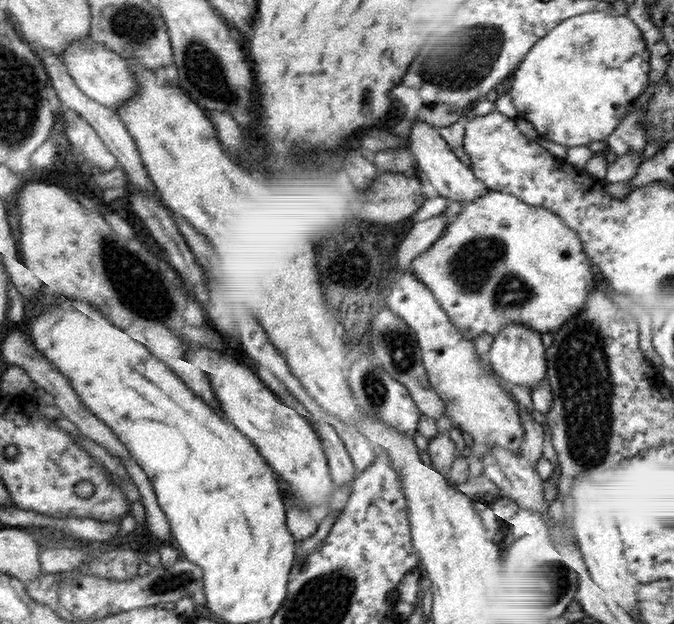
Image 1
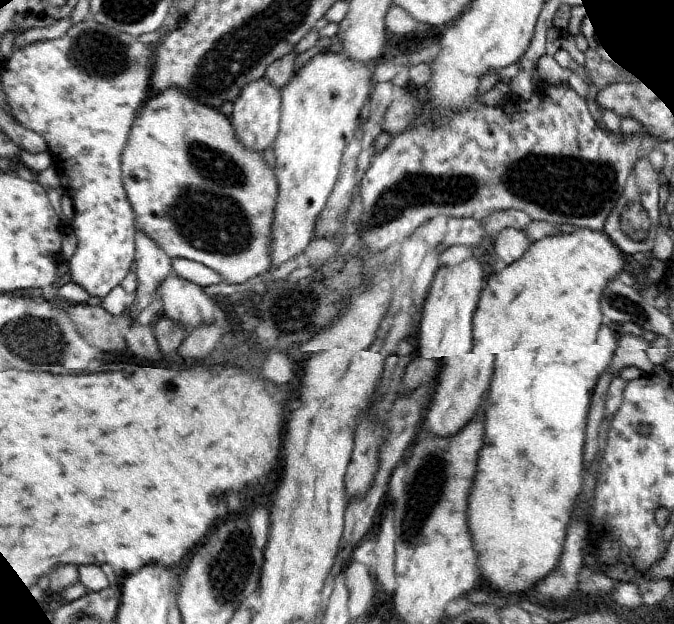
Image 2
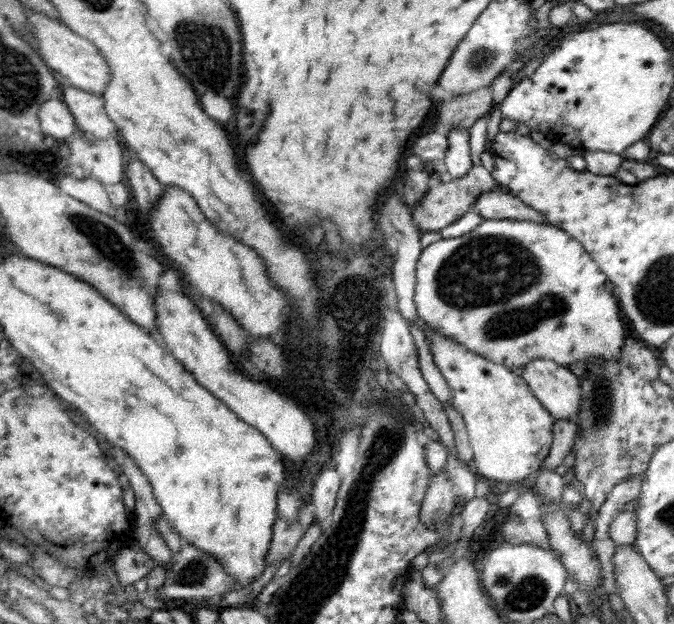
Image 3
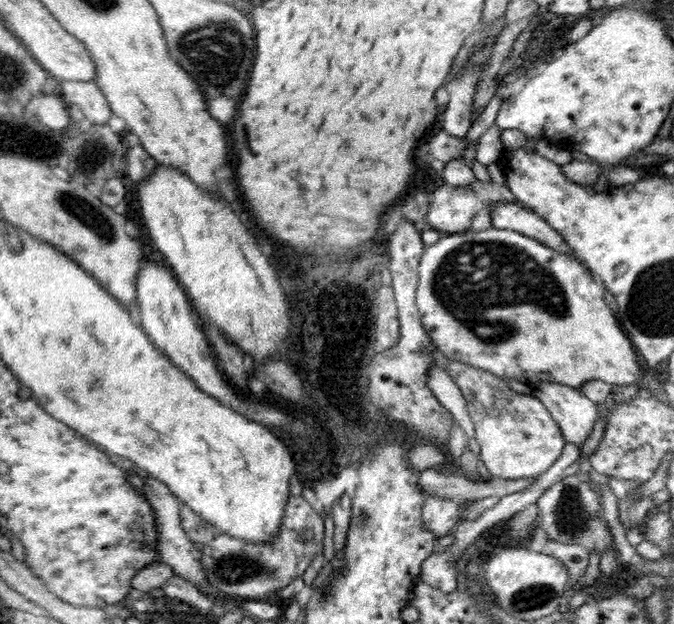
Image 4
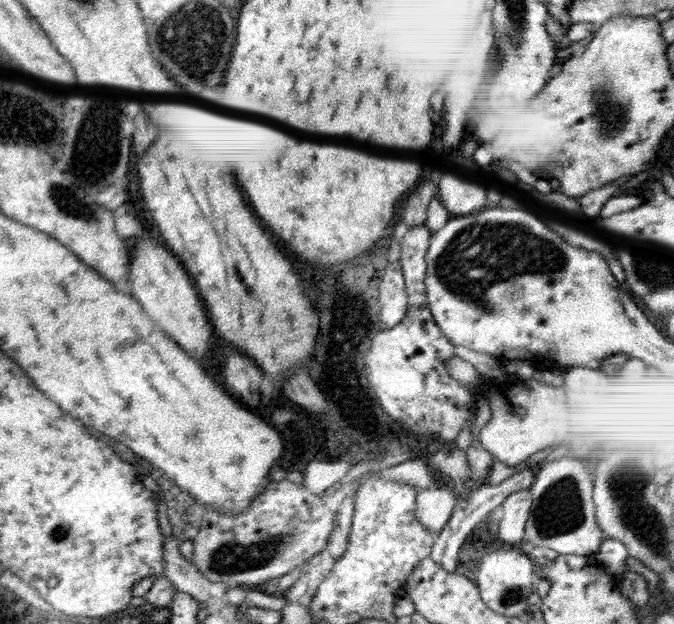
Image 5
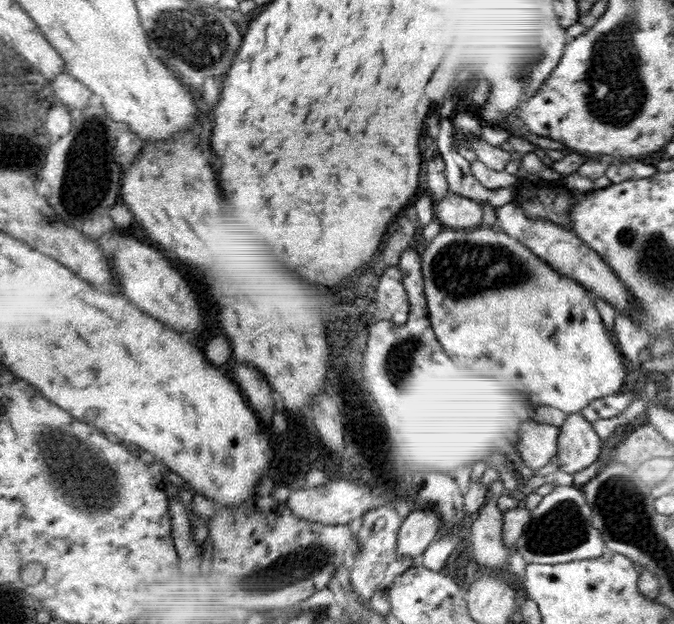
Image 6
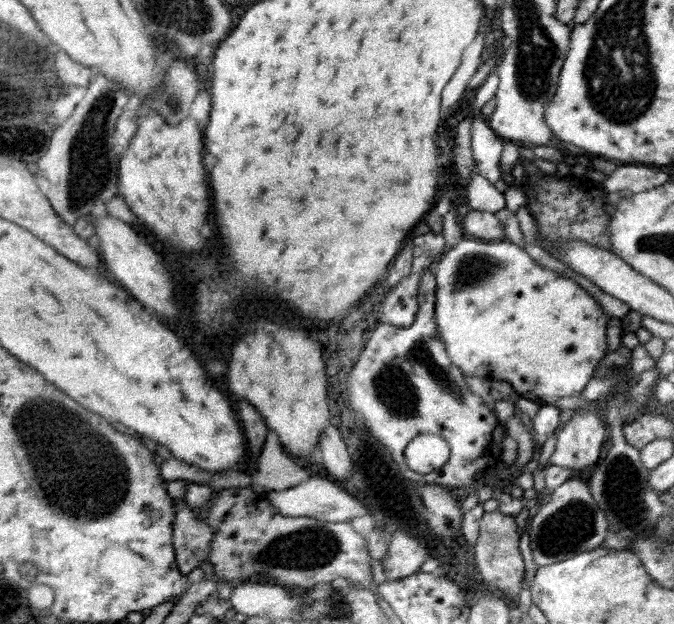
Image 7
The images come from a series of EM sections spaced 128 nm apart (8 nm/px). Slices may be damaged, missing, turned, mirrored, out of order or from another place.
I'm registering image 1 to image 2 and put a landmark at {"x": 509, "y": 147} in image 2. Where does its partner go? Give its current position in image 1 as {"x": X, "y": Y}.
{"x": 376, "y": 566}

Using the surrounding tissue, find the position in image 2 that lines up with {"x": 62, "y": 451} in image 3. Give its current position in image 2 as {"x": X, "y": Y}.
{"x": 626, "y": 458}

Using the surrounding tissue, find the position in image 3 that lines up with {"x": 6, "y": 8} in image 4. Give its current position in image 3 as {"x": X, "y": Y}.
{"x": 7, "y": 9}

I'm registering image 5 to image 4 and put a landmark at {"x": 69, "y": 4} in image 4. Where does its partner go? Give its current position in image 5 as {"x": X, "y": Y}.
{"x": 64, "y": 21}

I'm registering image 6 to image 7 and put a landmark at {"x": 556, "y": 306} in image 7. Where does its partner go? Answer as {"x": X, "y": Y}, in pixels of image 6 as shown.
{"x": 547, "y": 310}

